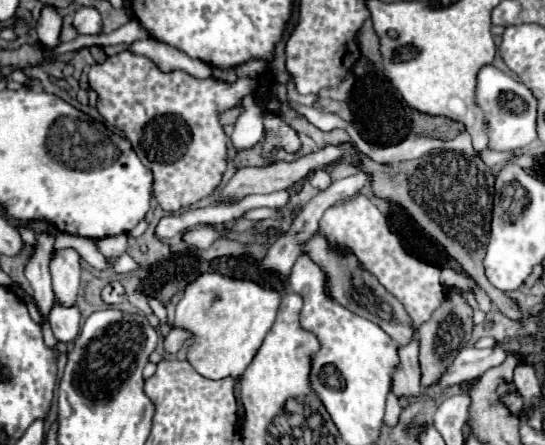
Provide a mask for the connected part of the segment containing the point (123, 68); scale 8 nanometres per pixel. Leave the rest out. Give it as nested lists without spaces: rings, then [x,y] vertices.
[[[130,50],[110,56],[104,64],[94,64],[88,72],[88,78],[90,78],[90,86],[98,94],[96,110],[108,124],[124,132],[134,152],[142,160],[142,164],[152,170],[154,174],[152,190],[158,204],[166,212],[188,208],[198,200],[210,196],[220,186],[222,174],[228,164],[228,152],[226,152],[228,136],[218,118],[228,108],[238,106],[244,96],[254,94],[258,90],[258,82],[254,78],[238,78],[236,82],[226,82],[212,76],[200,80],[182,70],[162,72],[156,62],[152,62],[146,56],[134,54]]]

